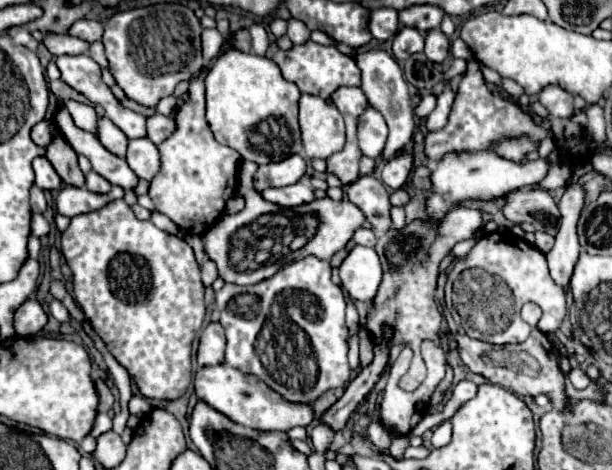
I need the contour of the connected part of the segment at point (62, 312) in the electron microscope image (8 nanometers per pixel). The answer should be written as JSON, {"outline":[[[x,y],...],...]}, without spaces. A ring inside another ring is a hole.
{"outline":[[[52,300],[52,302],[50,302],[50,312],[52,312],[52,316],[54,316],[58,322],[70,322],[68,310],[66,310],[58,300]]]}

